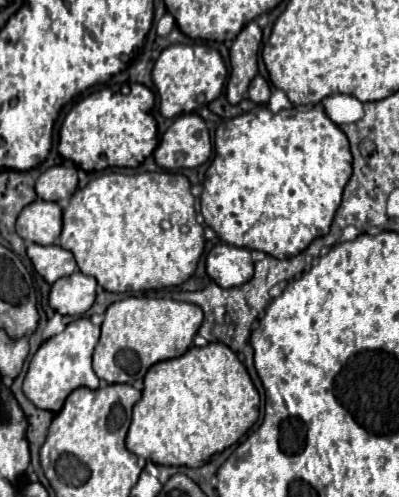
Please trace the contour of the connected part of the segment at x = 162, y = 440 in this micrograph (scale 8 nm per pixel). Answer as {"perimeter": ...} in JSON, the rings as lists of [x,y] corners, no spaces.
{"perimeter":[[[210,343],[206,347],[190,347],[182,357],[160,361],[152,365],[144,377],[142,399],[134,405],[132,425],[126,437],[126,447],[158,465],[202,467],[212,455],[222,453],[240,441],[248,429],[258,421],[260,395],[236,353],[224,343]]]}

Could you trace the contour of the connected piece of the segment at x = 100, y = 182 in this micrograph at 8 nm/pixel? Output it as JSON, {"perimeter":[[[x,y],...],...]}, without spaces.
{"perimeter":[[[106,173],[92,179],[84,189],[78,189],[68,207],[64,209],[64,225],[60,235],[60,247],[74,253],[78,269],[84,275],[98,279],[106,291],[150,291],[174,287],[190,279],[196,271],[198,259],[204,251],[204,229],[196,221],[194,195],[190,193],[190,181],[182,173]]]}

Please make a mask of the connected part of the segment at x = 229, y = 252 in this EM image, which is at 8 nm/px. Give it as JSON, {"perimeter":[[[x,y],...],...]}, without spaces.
{"perimeter":[[[218,243],[208,253],[206,273],[220,287],[236,287],[250,281],[254,275],[254,261],[250,257],[250,249]]]}

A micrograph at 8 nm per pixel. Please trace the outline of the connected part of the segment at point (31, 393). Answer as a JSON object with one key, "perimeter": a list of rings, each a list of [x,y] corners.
{"perimeter":[[[80,317],[80,319],[72,321],[62,333],[44,341],[28,365],[28,373],[24,379],[24,395],[36,407],[58,413],[62,409],[66,397],[74,389],[78,389],[78,387],[96,389],[100,385],[100,379],[96,377],[96,373],[92,369],[92,351],[94,351],[98,339],[100,339],[100,327],[94,325],[88,317]]]}

